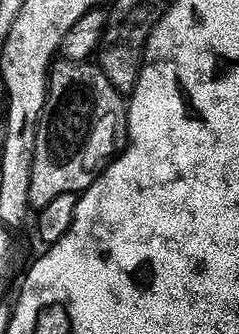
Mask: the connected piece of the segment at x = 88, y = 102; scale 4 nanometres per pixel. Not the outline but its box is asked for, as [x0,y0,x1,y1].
[29,60,129,211]

